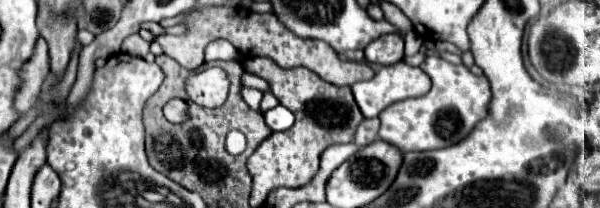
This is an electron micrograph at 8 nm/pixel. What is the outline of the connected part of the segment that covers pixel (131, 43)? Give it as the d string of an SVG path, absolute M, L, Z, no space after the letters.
M138 33L132 34L122 42L122 52L130 54L130 56L144 58L150 53L150 43L138 36Z

